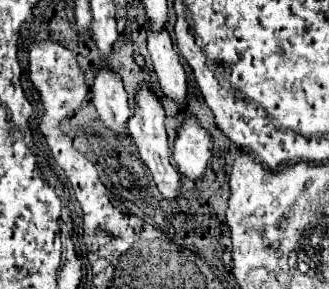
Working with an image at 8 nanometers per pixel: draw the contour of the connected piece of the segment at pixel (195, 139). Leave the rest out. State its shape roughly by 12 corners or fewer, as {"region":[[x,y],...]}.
{"region":[[191,116],[177,130],[173,158],[181,176],[205,176],[213,140]]}

